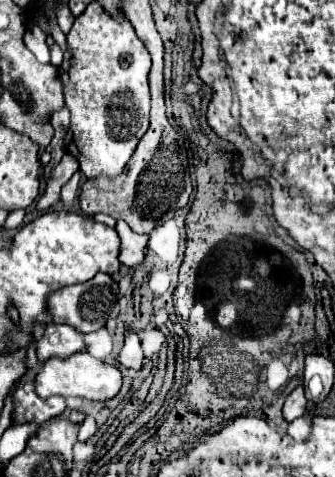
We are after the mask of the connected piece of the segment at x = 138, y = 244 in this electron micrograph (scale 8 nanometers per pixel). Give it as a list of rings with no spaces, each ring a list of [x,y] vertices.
[[[117,221],[115,225],[119,237],[121,237],[121,253],[119,253],[119,261],[125,267],[135,267],[143,263],[145,257],[145,247],[147,247],[147,235],[137,235],[129,229],[129,225],[125,221]]]

